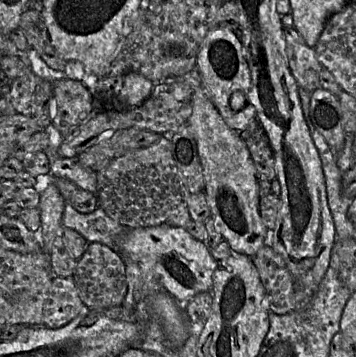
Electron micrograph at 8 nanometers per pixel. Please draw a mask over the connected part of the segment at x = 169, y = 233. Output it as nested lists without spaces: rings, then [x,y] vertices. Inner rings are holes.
[[[166,224],[128,229],[120,241],[123,255],[134,261],[144,274],[144,281],[157,281],[160,287],[171,295],[179,303],[184,304],[196,294],[211,291],[213,286],[214,272],[218,263],[210,254],[210,250],[202,241],[195,239],[185,228]]]

